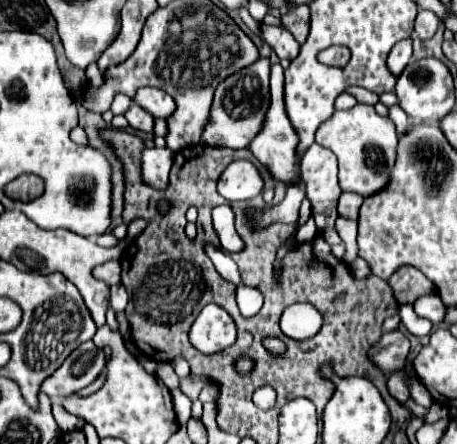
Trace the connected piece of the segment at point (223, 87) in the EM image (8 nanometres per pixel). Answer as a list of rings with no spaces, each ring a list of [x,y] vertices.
[[[260,58],[256,64],[226,78],[214,94],[210,124],[202,134],[202,144],[206,146],[226,146],[226,148],[246,148],[250,140],[260,132],[262,120],[270,106],[270,60]]]

